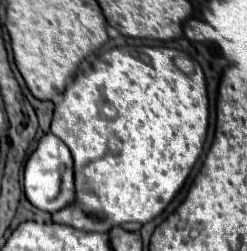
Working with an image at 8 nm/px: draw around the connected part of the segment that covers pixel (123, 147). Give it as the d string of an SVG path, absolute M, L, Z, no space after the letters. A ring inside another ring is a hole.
M117 47L103 53L103 61L107 63L103 71L81 75L67 85L67 89L63 91L63 101L55 107L51 133L63 139L63 143L71 149L75 161L77 193L73 203L53 215L53 221L99 233L107 233L109 229L125 223L143 225L155 219L183 187L203 151L203 141L209 125L209 101L205 77L199 63L193 61L193 71L185 73L175 65L175 55L185 53L169 47ZM123 109L127 109L125 131L129 133L117 133L117 145L115 149L109 149L109 145L105 145L105 131L103 135L99 135L95 129L95 117L105 115L107 125L113 123L113 119L119 117L119 111Z

